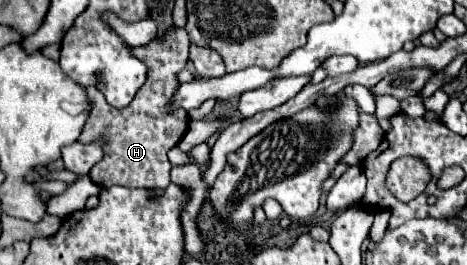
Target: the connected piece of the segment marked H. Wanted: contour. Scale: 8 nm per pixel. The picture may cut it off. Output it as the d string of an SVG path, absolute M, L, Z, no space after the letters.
M170 26L162 38L154 38L146 46L134 48L136 56L148 56L148 78L126 108L112 108L104 100L102 92L96 88L86 88L90 114L78 140L90 142L98 136L108 140L106 156L90 170L90 178L102 188L120 184L126 188L164 190L170 184L170 160L166 152L182 140L188 128L186 110L172 106L174 92L180 86L178 72L188 64L188 48L190 40L186 30L176 26Z

